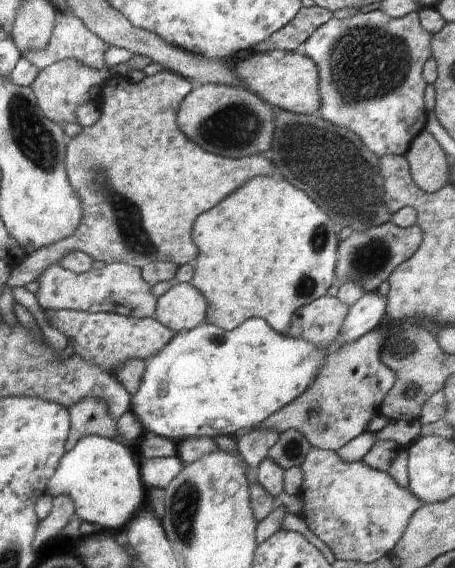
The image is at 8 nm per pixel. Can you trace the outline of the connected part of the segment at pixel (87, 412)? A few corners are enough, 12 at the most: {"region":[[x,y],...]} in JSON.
{"region":[[81,399],[70,409],[66,451],[87,435],[115,438],[107,405]]}

